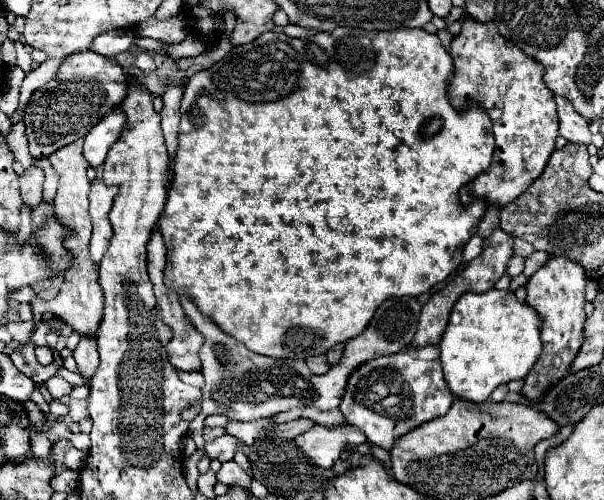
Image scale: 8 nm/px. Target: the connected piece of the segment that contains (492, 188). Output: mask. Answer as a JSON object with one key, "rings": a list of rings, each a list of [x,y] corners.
{"rings":[[[472,18],[462,22],[462,30],[452,40],[450,56],[454,60],[454,74],[448,80],[450,102],[458,110],[466,108],[468,102],[478,102],[494,124],[496,140],[490,168],[460,190],[460,200],[470,204],[478,196],[486,198],[490,204],[504,206],[520,196],[544,172],[556,148],[556,102],[542,80],[544,66],[526,56],[516,44],[504,40],[492,22],[478,22]]]}

